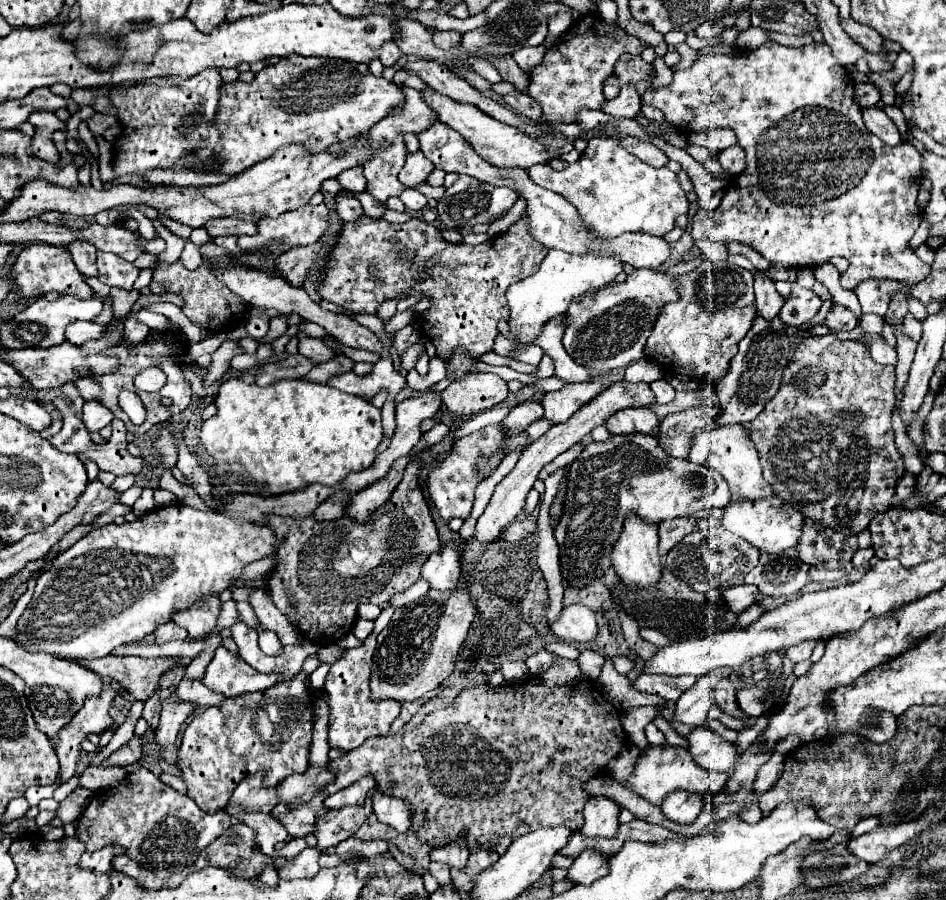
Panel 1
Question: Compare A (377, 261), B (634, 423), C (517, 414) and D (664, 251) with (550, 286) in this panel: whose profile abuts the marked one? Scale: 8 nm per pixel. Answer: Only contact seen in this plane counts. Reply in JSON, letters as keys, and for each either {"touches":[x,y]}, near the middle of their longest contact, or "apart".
{"A":{"touches":[520,281]},"B":"apart","C":"apart","D":{"touches":[616,255]}}

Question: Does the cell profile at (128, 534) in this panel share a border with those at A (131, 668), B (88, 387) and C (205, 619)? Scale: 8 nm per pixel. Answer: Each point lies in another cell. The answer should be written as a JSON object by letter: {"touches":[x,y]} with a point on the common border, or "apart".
{"A":{"touches":[96,658]},"B":"apart","C":{"touches":[192,604]}}

